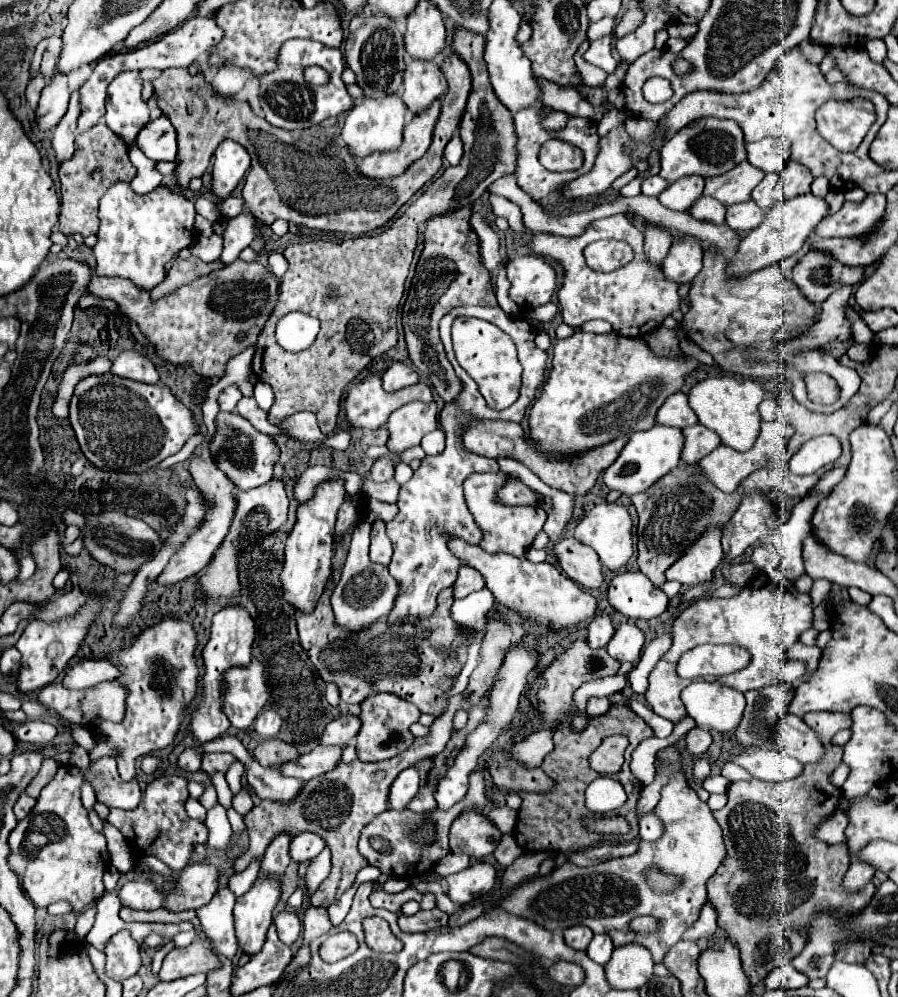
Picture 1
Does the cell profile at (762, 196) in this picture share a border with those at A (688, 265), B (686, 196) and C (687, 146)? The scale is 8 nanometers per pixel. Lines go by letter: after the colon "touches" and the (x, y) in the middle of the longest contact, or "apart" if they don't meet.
A: apart
B: apart
C: apart

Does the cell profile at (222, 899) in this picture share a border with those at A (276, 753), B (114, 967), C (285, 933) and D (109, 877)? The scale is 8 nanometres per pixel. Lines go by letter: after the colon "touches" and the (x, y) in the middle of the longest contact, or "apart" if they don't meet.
A: apart
B: apart
C: apart
D: apart

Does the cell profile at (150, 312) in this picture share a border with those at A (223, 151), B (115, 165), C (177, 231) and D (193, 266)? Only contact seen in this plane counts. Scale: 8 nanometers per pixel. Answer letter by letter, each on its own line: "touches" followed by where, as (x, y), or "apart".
A: apart
B: apart
C: touches (124, 277)
D: touches (183, 285)

